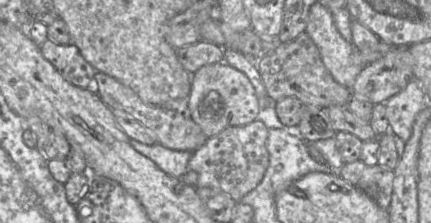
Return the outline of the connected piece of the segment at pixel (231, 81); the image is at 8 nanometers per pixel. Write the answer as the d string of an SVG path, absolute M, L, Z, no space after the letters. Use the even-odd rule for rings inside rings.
M224 62L205 65L191 75L188 108L191 118L208 138L227 127L249 124L259 115L259 102L253 85L244 73Z

